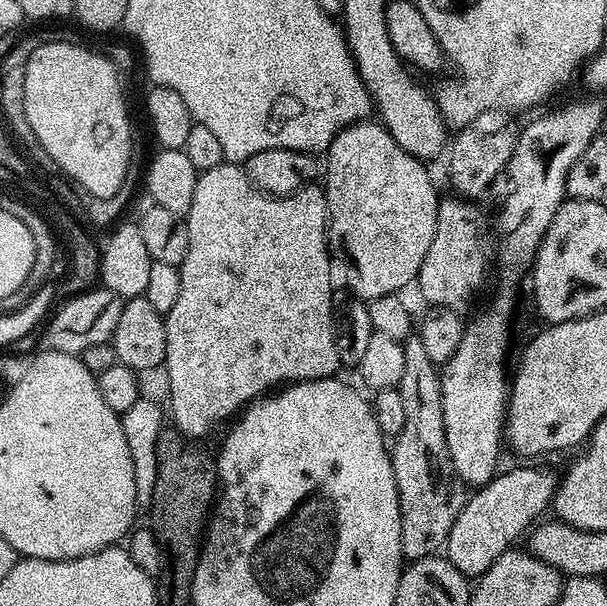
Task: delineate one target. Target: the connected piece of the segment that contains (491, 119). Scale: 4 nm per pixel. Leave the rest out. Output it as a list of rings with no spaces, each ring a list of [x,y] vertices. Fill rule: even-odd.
[[[487,110],[480,113],[468,126],[461,127],[459,134],[450,146],[448,174],[450,182],[459,197],[474,200],[476,196],[486,194],[493,180],[507,169],[510,156],[513,155],[519,138],[519,125],[510,119],[505,111]]]

